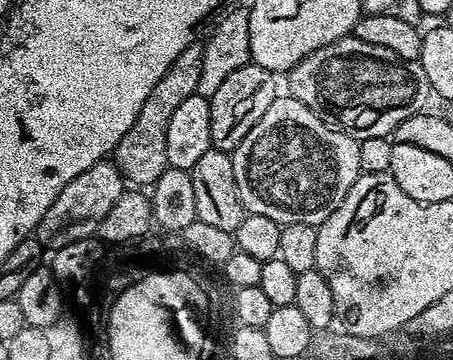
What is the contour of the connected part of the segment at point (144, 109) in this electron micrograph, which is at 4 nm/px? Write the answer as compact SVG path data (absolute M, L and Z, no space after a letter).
M196 42L190 44L169 66L167 73L149 90L149 98L145 98L145 106L141 106L141 114L137 114L137 122L129 126L125 138L117 142L113 153L113 163L119 168L124 181L131 186L153 186L157 178L161 178L163 171L169 166L165 154L165 133L169 131L169 118L177 111L177 106L185 102L185 98L196 95L201 82L201 58L203 57L203 44Z

